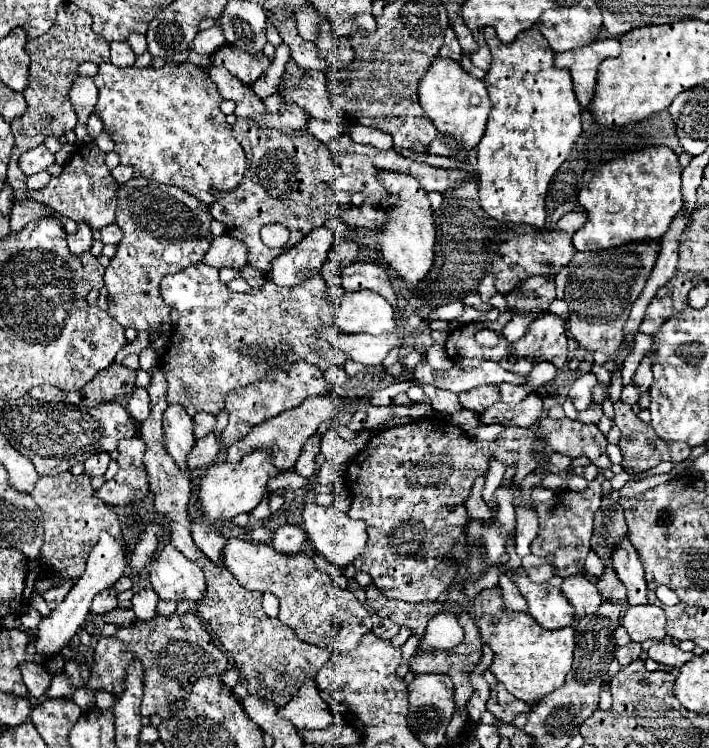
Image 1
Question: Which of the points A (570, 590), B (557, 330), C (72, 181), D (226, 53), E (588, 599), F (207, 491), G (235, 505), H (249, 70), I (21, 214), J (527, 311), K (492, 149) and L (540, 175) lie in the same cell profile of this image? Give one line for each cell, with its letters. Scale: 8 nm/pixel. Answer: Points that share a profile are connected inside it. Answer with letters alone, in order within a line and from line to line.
A E
B
C
D H
F G
I
J
K L

